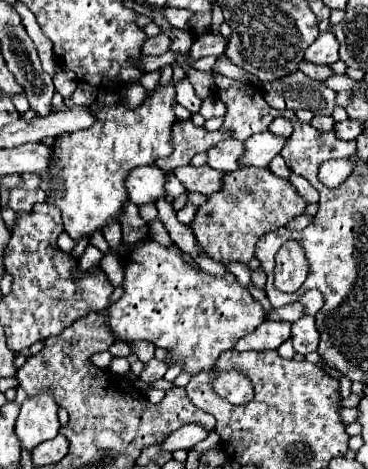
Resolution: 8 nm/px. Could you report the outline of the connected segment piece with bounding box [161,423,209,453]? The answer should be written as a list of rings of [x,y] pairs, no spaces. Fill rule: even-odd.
[[[193,423],[193,425],[185,425],[185,427],[181,427],[181,429],[177,429],[175,433],[171,433],[163,443],[161,443],[161,447],[163,449],[167,449],[167,451],[177,451],[177,449],[191,449],[191,447],[195,447],[199,441],[203,441],[205,437],[209,435],[209,431],[205,429],[205,427],[201,427],[201,425],[197,425],[197,423]]]

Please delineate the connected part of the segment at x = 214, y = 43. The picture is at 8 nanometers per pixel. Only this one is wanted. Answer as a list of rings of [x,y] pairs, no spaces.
[[[207,33],[203,37],[197,37],[195,43],[191,45],[191,59],[197,61],[201,57],[207,57],[207,55],[223,55],[225,53],[225,45],[227,45],[227,39],[221,37],[221,35],[215,35],[215,33]]]

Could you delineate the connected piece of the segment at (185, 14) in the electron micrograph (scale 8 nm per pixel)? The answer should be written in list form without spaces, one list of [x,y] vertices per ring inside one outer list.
[[[167,9],[167,11],[163,11],[163,17],[165,17],[173,27],[189,29],[189,19],[193,17],[193,13],[187,11],[187,9]]]

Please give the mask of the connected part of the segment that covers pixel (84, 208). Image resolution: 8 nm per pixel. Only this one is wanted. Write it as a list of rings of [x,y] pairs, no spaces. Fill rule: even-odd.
[[[157,85],[149,97],[135,109],[127,109],[121,101],[117,105],[93,105],[91,113],[97,117],[95,125],[81,129],[77,133],[63,133],[53,143],[53,161],[49,169],[39,175],[41,189],[47,193],[47,203],[61,209],[63,227],[73,241],[79,241],[83,235],[93,235],[95,229],[103,229],[111,217],[119,217],[123,203],[127,201],[125,177],[137,165],[153,165],[155,159],[167,157],[173,151],[171,143],[171,125],[175,123],[175,85]]]

